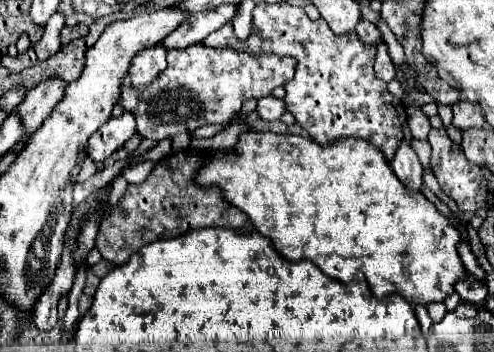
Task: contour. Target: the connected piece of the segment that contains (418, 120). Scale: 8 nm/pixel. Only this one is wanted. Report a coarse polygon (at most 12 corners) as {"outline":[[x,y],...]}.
{"outline":[[407,108],[413,138],[427,140],[429,118],[421,108]]}

